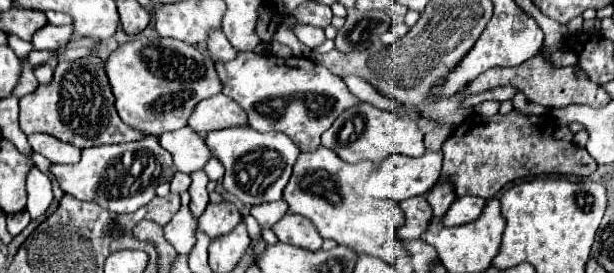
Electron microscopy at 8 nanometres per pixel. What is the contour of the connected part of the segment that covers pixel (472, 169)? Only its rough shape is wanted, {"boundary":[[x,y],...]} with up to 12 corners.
{"boundary":[[469,116],[443,144],[457,196],[527,176],[589,176],[551,116]]}

